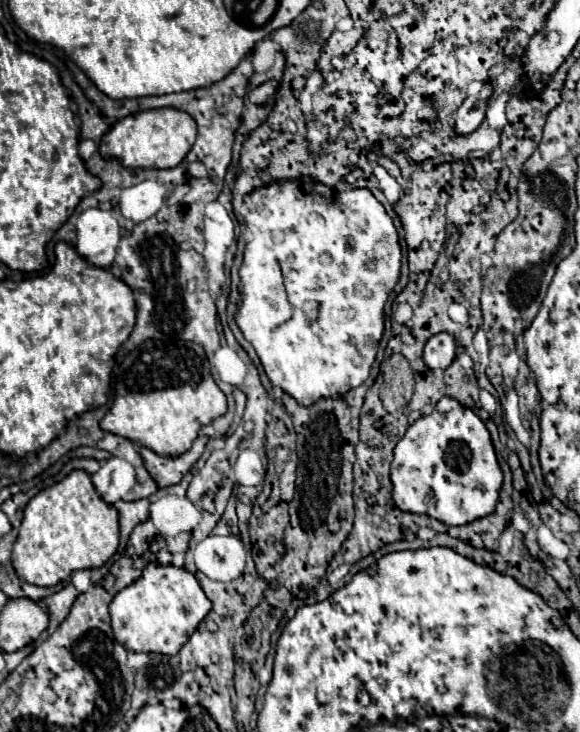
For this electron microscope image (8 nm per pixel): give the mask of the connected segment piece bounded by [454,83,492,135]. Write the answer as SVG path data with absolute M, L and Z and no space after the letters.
M486 83L480 91L480 97L466 97L466 101L458 107L454 117L454 131L458 135L470 135L484 121L490 93L492 93L492 87L490 83Z

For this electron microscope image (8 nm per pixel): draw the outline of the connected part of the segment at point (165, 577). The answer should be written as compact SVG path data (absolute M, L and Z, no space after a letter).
M148 565L142 577L122 589L110 603L114 639L128 651L176 655L194 633L198 623L208 615L212 603L200 589L196 577L174 565Z

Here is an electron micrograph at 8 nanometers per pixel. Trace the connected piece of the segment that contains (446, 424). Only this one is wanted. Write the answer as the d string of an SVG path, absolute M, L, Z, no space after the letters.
M442 397L430 415L420 417L408 427L406 435L394 449L394 461L390 465L392 501L400 511L430 515L444 525L464 525L494 513L498 493L502 485L502 471L496 461L496 453L490 441L490 433L480 417L450 397Z

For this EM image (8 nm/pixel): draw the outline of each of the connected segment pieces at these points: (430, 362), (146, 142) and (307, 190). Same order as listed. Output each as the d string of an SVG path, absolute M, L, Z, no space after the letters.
M438 333L428 339L424 347L424 363L428 369L446 369L456 357L454 337L448 333Z
M170 107L168 109L150 109L150 111L140 111L140 113L128 115L128 117L120 119L116 125L112 125L112 129L100 141L100 155L104 159L120 161L120 165L126 169L172 169L182 163L182 159L186 157L186 153L190 151L194 141L196 141L196 123L188 113L184 113L180 109L170 109Z
M274 181L270 185L258 187L252 193L244 197L244 203L248 205L246 213L246 227L250 241L244 251L244 261L240 267L240 285L242 285L242 301L240 301L240 311L236 315L236 323L244 337L252 343L256 349L262 367L272 381L274 387L286 391L292 395L296 401L302 405L312 405L312 401L320 397L342 397L346 391L358 387L368 379L370 367L376 359L376 349L378 341L382 339L384 331L384 303L390 295L390 291L396 287L398 277L400 277L400 243L398 243L398 233L394 229L392 219L384 211L384 207L376 201L370 189L346 189L346 191L336 191L330 189L318 181Z

